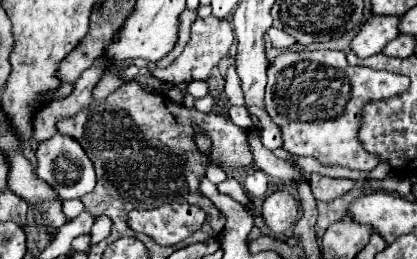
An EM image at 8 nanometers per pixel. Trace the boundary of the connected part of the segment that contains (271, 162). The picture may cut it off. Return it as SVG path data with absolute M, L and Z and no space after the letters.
M248 128L248 144L250 144L250 148L252 148L254 164L256 164L262 172L266 172L266 174L272 176L272 178L280 178L280 180L284 180L284 182L290 182L290 180L298 178L298 172L296 172L296 168L294 168L290 162L276 158L274 152L270 152L270 150L266 150L266 148L262 146L260 136L254 132L254 128Z

